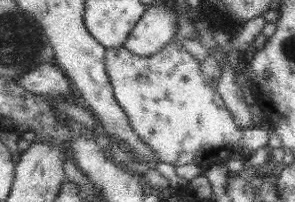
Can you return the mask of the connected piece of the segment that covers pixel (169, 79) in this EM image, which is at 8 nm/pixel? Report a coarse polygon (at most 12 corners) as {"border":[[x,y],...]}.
{"border":[[172,41],[109,48],[120,105],[160,162],[247,163],[241,129],[202,61]]}

